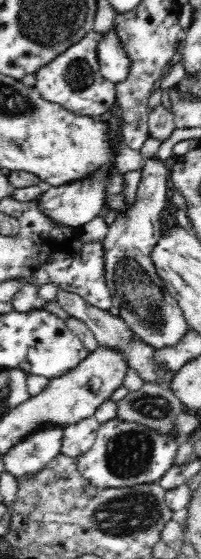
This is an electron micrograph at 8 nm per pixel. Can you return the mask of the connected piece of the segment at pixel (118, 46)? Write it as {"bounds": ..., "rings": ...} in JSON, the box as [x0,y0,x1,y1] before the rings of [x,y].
{"bounds":[97,30,131,83],"rings":[[[114,30],[107,31],[105,35],[99,34],[97,59],[100,74],[105,79],[113,83],[126,81],[131,69],[131,60]]]}

